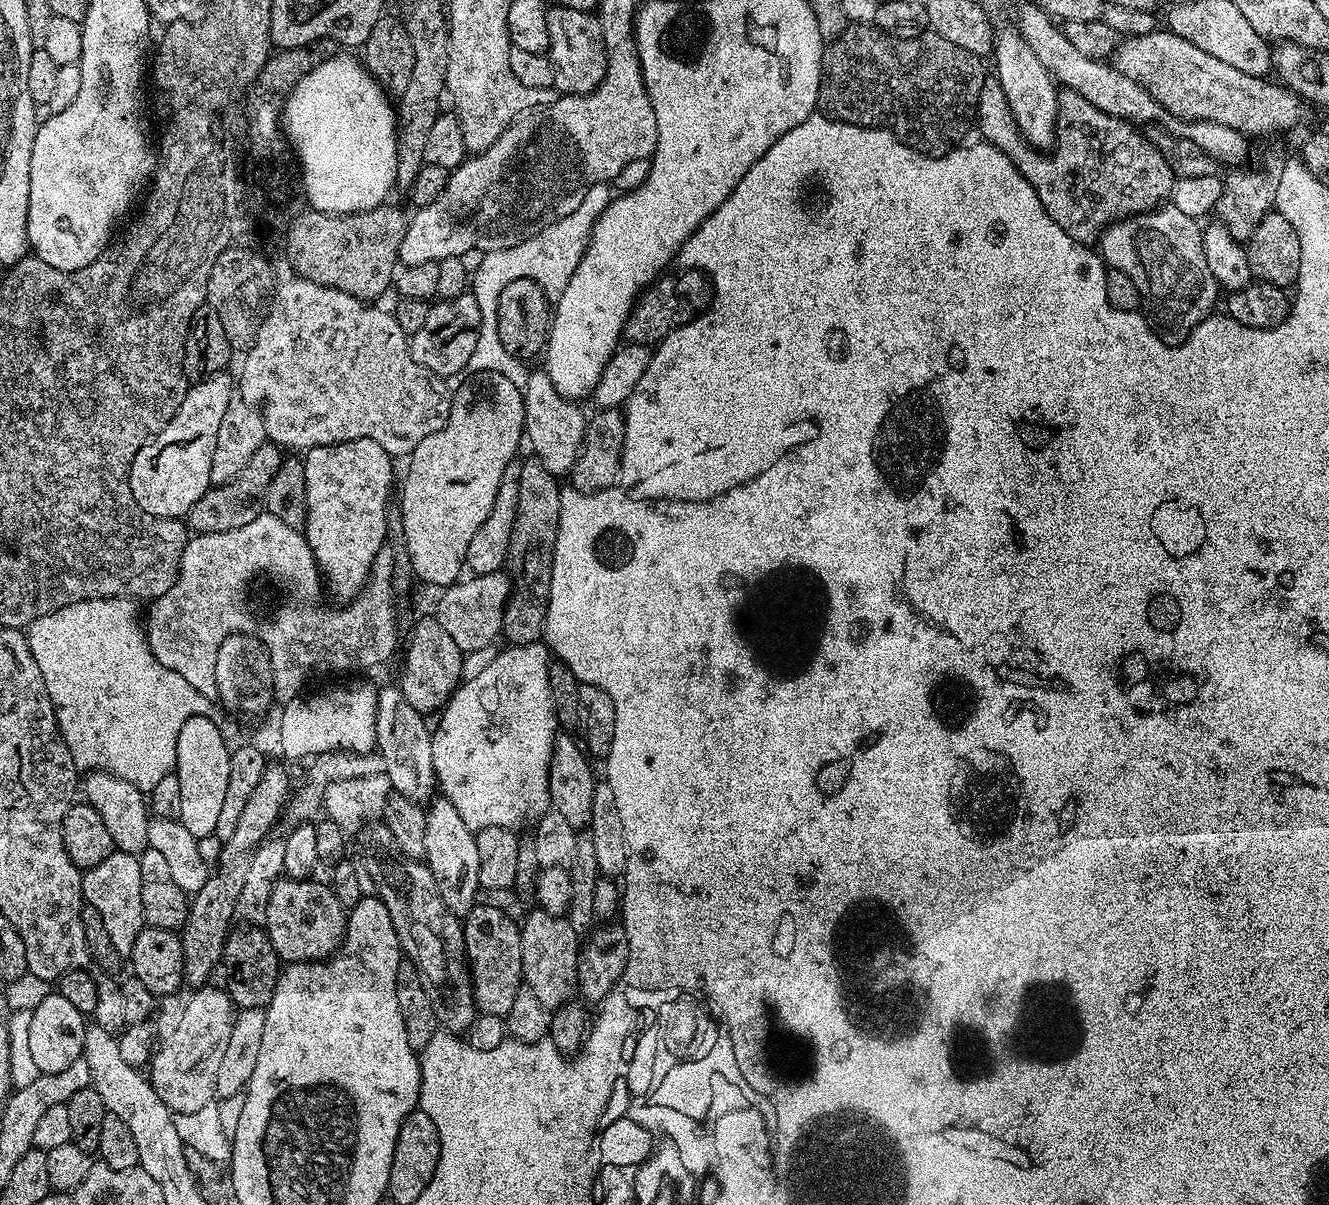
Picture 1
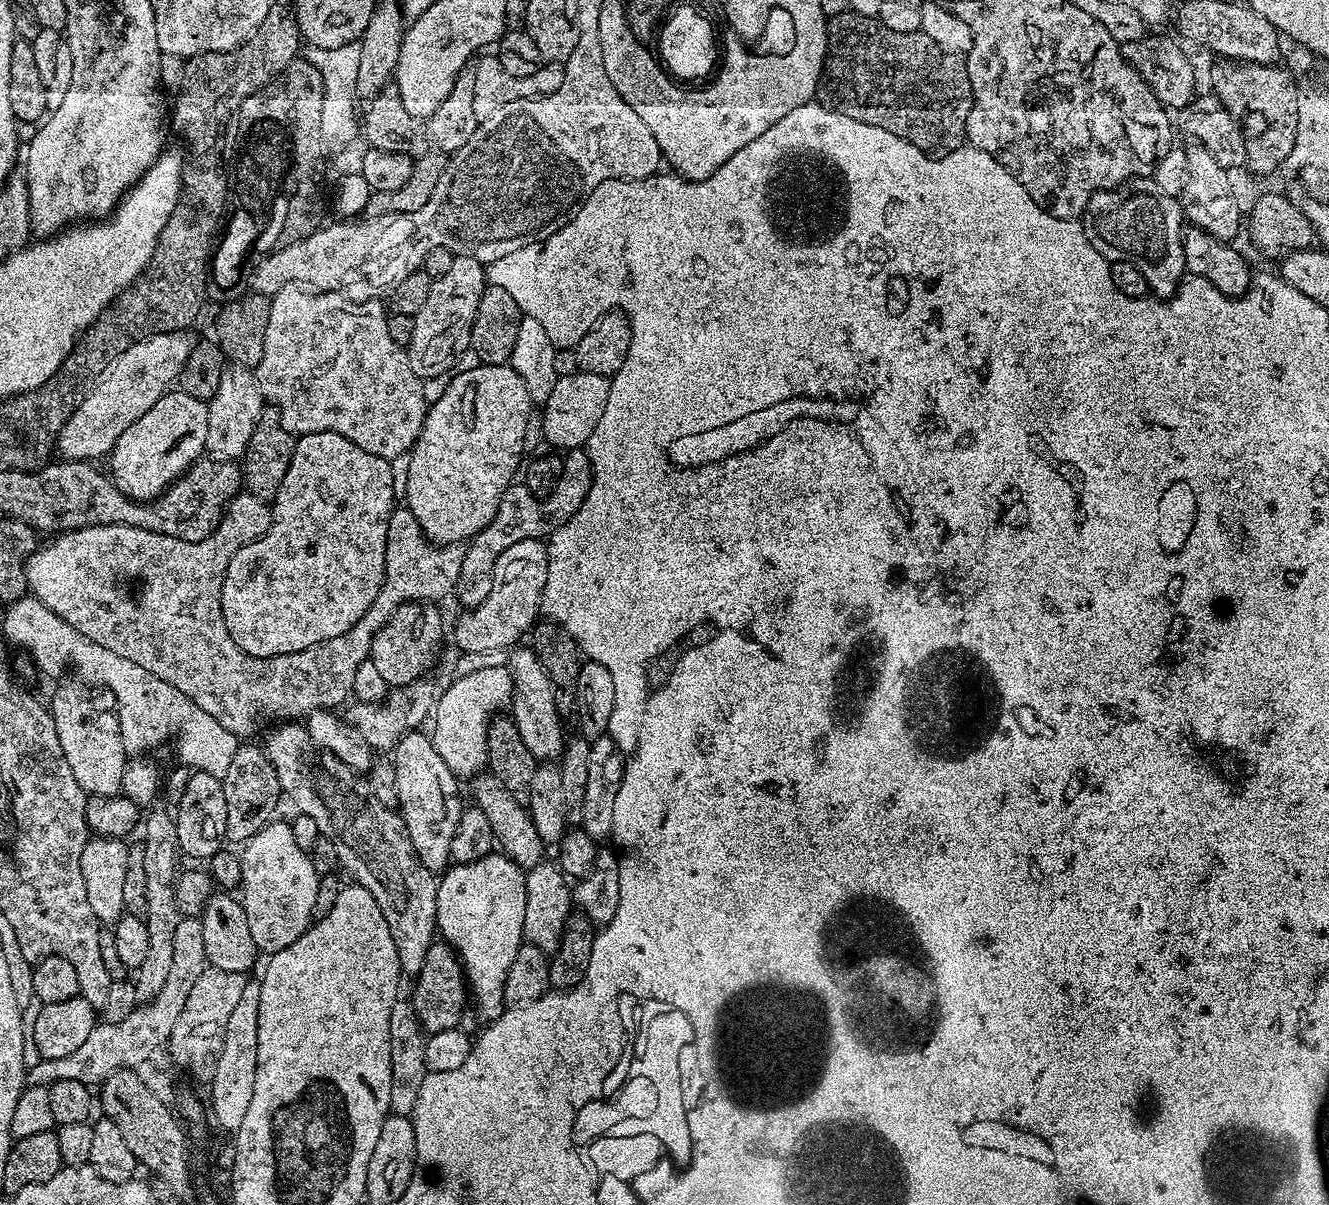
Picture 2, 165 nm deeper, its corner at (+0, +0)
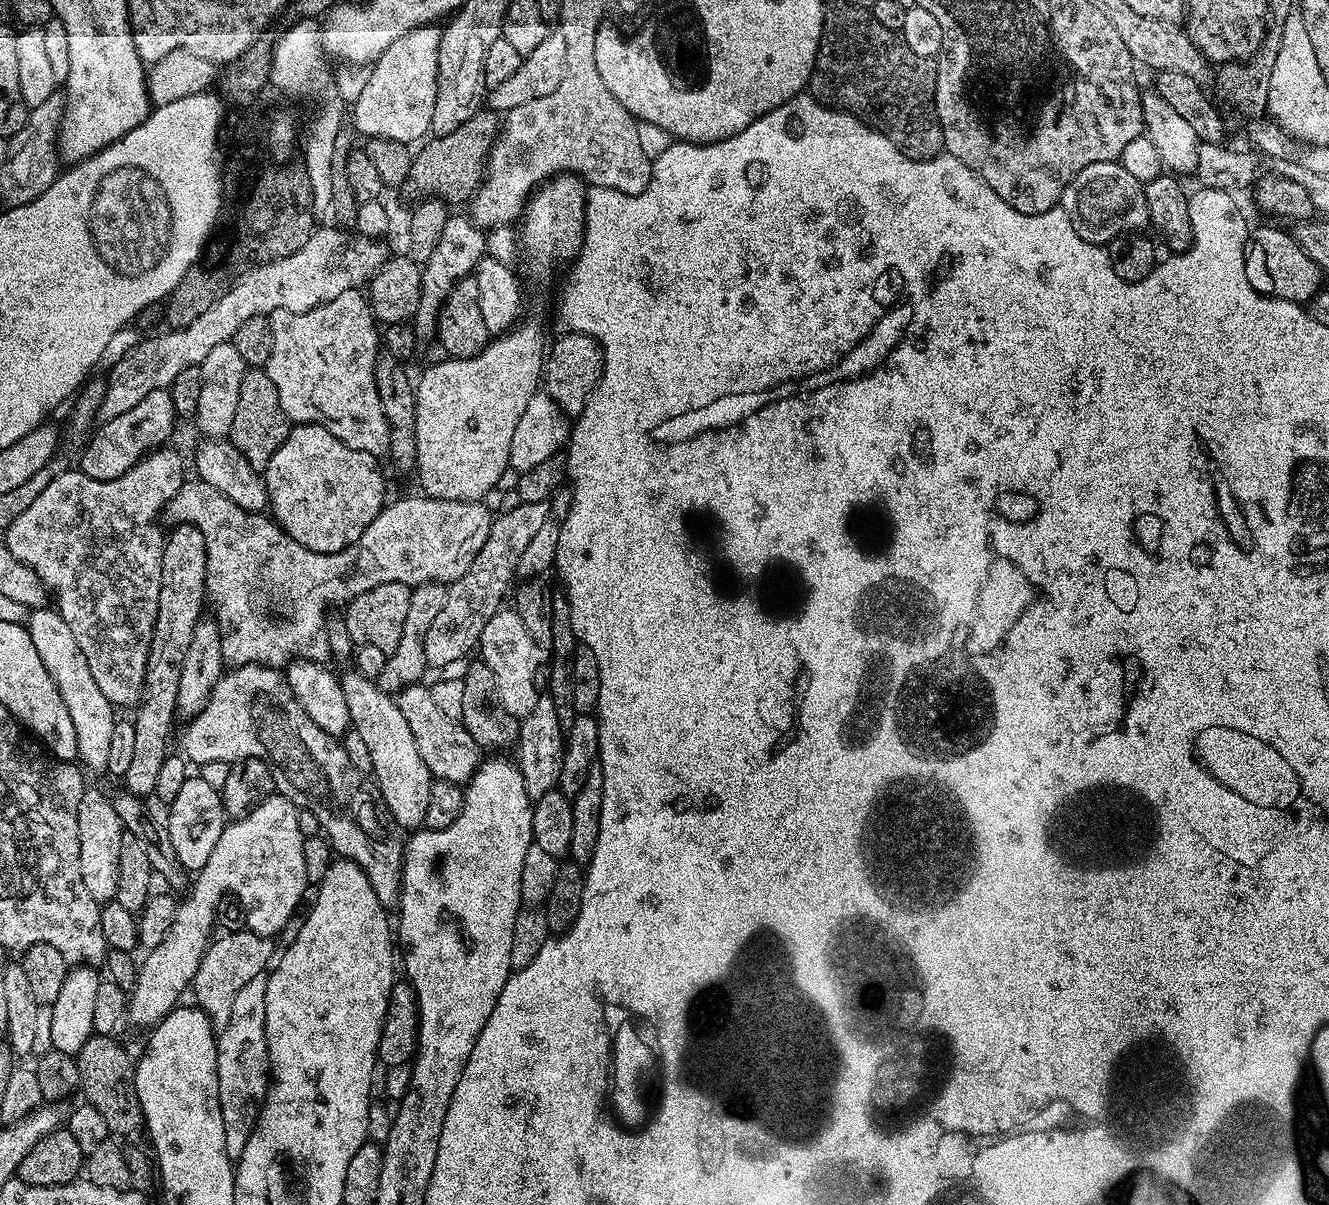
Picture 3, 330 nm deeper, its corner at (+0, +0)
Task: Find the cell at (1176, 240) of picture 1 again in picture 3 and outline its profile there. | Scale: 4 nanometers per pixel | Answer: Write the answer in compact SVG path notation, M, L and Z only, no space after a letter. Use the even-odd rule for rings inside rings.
M1099 160L1083 168L1066 186L1060 204L1074 222L1074 230L1091 244L1107 246L1119 236L1147 229L1150 224L1144 184L1115 160Z

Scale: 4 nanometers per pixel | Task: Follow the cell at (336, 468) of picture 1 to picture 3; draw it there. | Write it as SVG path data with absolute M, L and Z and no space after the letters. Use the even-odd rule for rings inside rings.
M321 424L289 427L286 442L262 469L271 515L290 539L312 552L350 547L386 503L380 463L370 453L346 446Z

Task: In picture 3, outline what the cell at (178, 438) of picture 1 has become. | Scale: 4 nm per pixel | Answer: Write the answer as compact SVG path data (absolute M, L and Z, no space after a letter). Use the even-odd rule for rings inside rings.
M167 388L162 390L150 390L134 410L126 410L126 414L118 414L118 418L110 418L103 421L89 435L88 443L79 453L79 471L86 473L95 480L109 480L126 474L149 452L167 445L176 428L178 417L174 410L171 391Z

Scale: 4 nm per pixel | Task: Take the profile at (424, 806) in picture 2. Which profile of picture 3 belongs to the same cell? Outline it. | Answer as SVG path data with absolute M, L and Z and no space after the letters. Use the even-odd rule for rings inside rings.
M348 672L345 676L341 675L339 681L342 686L342 694L346 694L346 706L350 709L351 731L357 732L362 737L362 742L366 742L366 746L370 750L371 775L376 776L374 784L380 797L384 800L384 805L388 807L388 811L392 813L392 817L395 818L401 829L419 829L426 818L425 804L430 802L429 790L432 788L433 777L418 752L410 726L403 718L395 699L389 693L384 692L375 679L367 680L360 672Z

